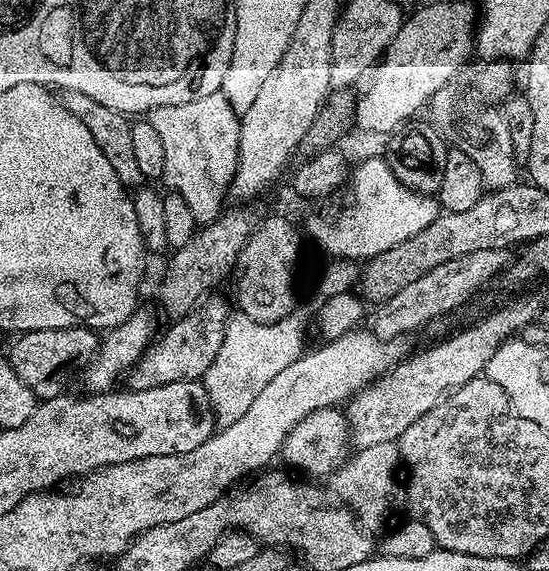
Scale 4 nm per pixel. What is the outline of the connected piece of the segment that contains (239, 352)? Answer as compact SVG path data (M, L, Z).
M241 314L231 315L224 330L220 352L201 378L211 409L222 404L222 408L226 408L226 416L241 418L244 410L252 406L256 394L260 394L260 390L264 390L264 386L268 386L268 382L272 382L280 370L296 362L296 358L304 351L302 343L306 340L306 320L298 315L285 316L275 324L256 322Z

